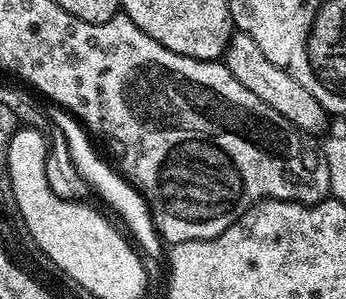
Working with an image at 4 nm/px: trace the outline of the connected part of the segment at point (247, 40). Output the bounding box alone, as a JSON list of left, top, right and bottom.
[222,30,330,134]

